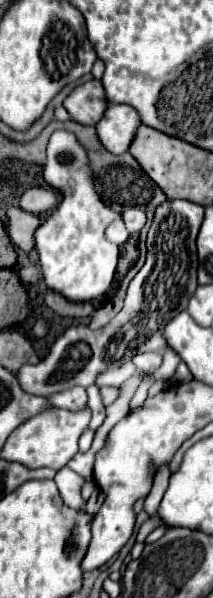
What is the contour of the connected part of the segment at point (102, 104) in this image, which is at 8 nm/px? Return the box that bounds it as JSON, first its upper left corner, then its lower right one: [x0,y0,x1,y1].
[64,80,108,126]

